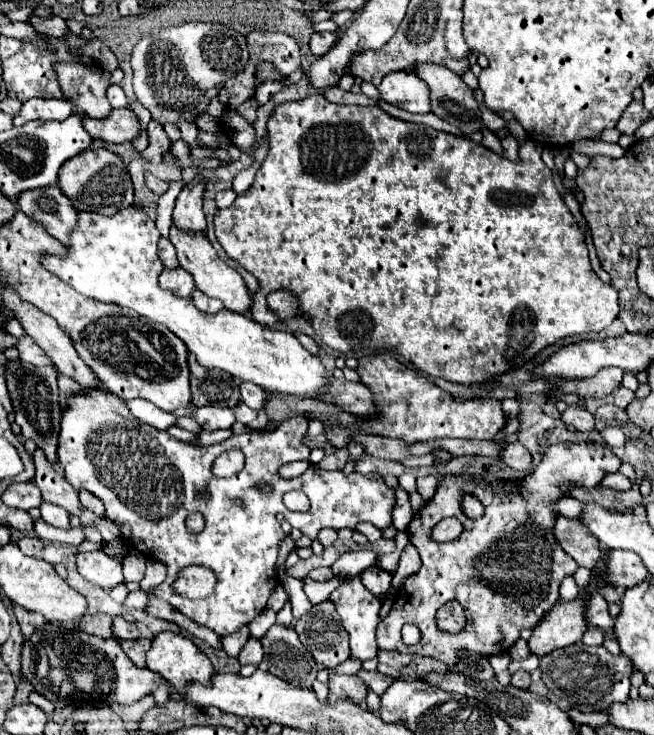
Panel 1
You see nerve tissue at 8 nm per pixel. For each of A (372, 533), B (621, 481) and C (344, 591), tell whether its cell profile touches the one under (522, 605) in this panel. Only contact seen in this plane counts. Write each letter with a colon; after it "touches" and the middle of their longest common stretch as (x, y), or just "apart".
A: apart
B: touches (607, 474)
C: touches (376, 637)

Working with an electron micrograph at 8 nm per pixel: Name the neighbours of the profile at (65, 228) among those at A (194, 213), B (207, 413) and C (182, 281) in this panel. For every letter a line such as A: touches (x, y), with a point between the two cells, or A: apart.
A: apart
B: apart
C: apart

